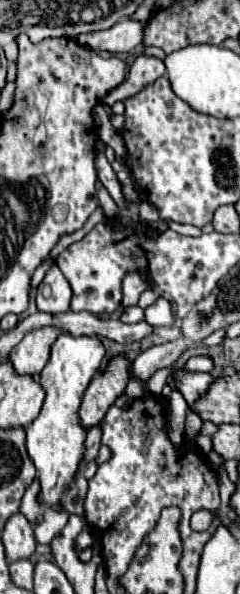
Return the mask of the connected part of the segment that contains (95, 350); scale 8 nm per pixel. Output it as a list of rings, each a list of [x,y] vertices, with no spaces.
[[[60,335],[52,345],[52,355],[44,371],[40,373],[40,385],[46,391],[46,399],[40,415],[26,427],[26,449],[28,455],[38,469],[40,493],[38,501],[50,505],[56,511],[62,511],[62,497],[68,487],[76,481],[80,471],[80,463],[84,461],[84,441],[88,429],[82,425],[78,409],[82,403],[82,395],[96,375],[100,363],[104,359],[104,345],[98,337],[72,337]]]

